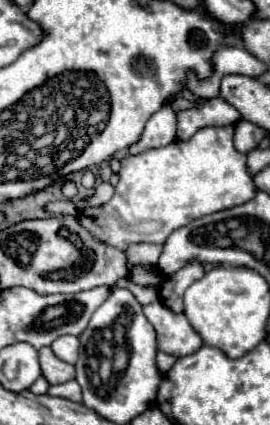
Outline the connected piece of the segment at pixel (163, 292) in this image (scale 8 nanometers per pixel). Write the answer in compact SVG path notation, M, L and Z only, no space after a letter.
M194 261L176 271L174 275L166 277L162 281L162 287L158 291L162 303L172 311L172 313L184 313L184 291L198 279L204 277L204 267L202 263Z

